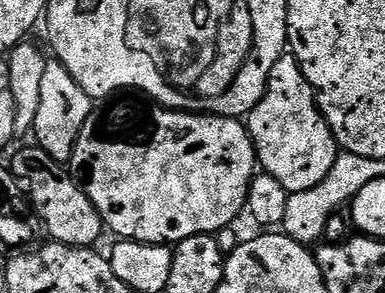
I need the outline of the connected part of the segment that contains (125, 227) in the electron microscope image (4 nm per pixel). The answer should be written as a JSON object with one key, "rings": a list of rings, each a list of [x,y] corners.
{"rings":[[[108,105],[95,119],[89,119],[82,127],[78,143],[72,152],[70,162],[70,173],[75,178],[77,184],[89,197],[90,203],[94,205],[101,215],[103,224],[113,229],[120,239],[129,241],[145,241],[155,245],[168,245],[182,239],[190,239],[190,235],[202,235],[203,233],[217,234],[221,229],[227,229],[233,224],[232,220],[244,213],[248,204],[248,189],[254,177],[258,173],[258,162],[256,159],[256,148],[252,145],[252,136],[248,133],[248,126],[243,120],[235,117],[217,117],[206,113],[193,113],[191,111],[181,111],[169,109],[167,107],[156,107],[152,113],[152,118],[148,121],[148,126],[144,129],[144,109],[140,105]]]}

